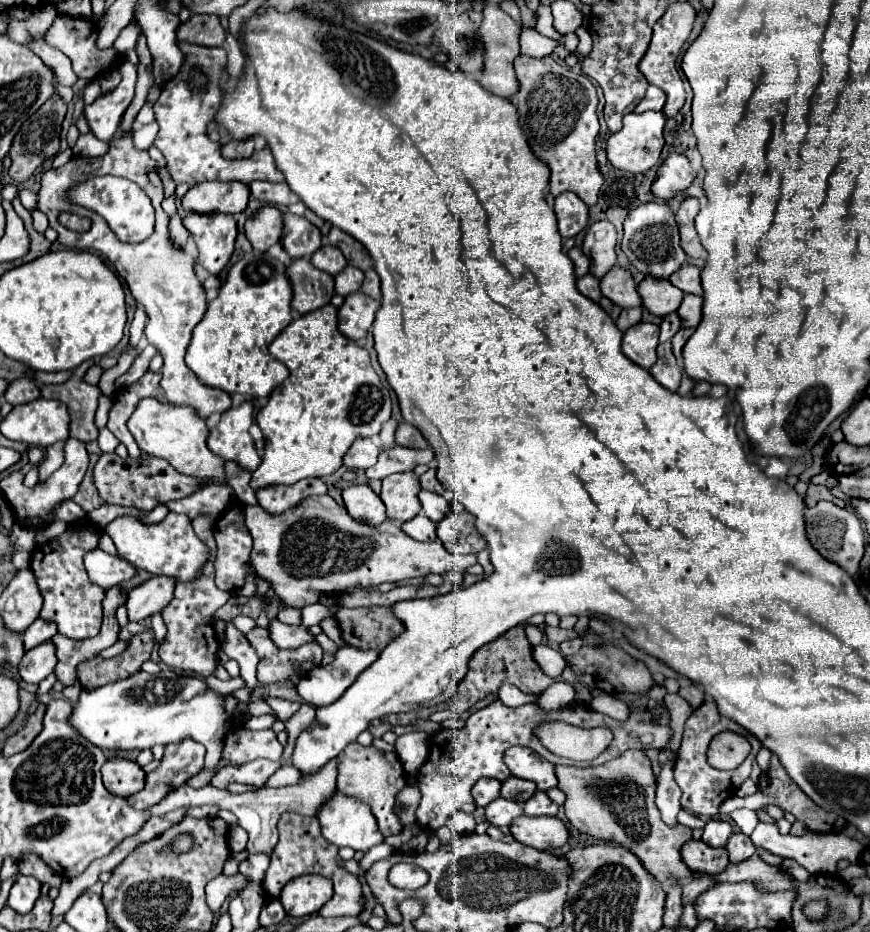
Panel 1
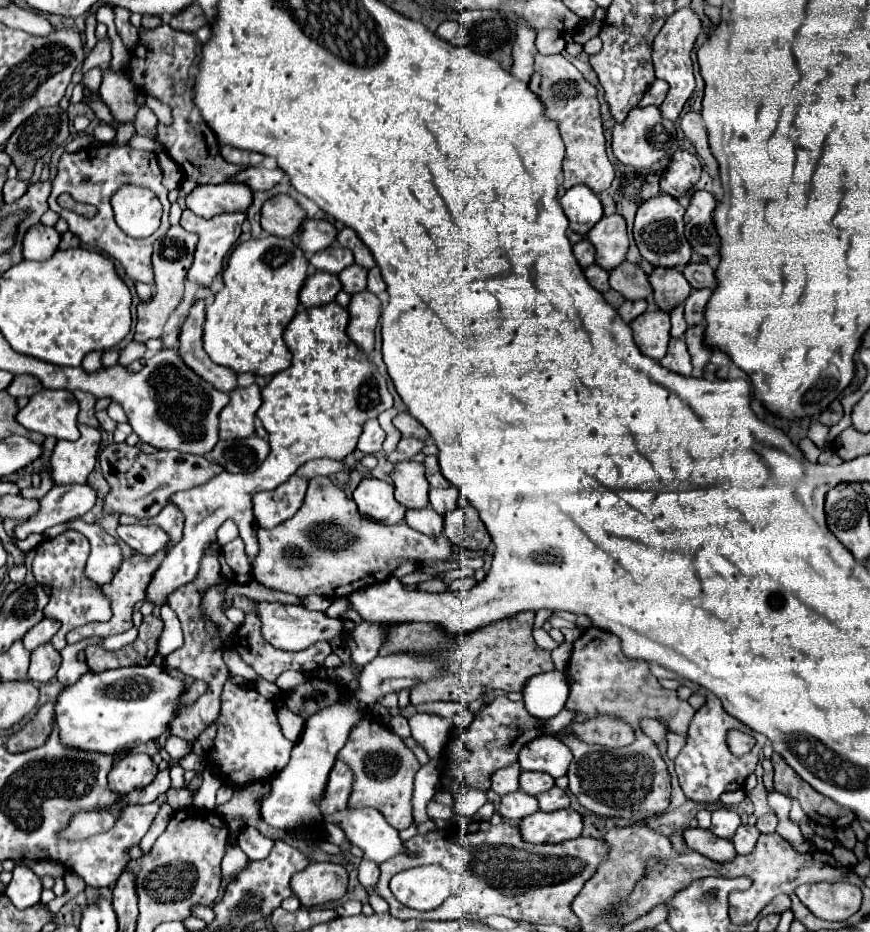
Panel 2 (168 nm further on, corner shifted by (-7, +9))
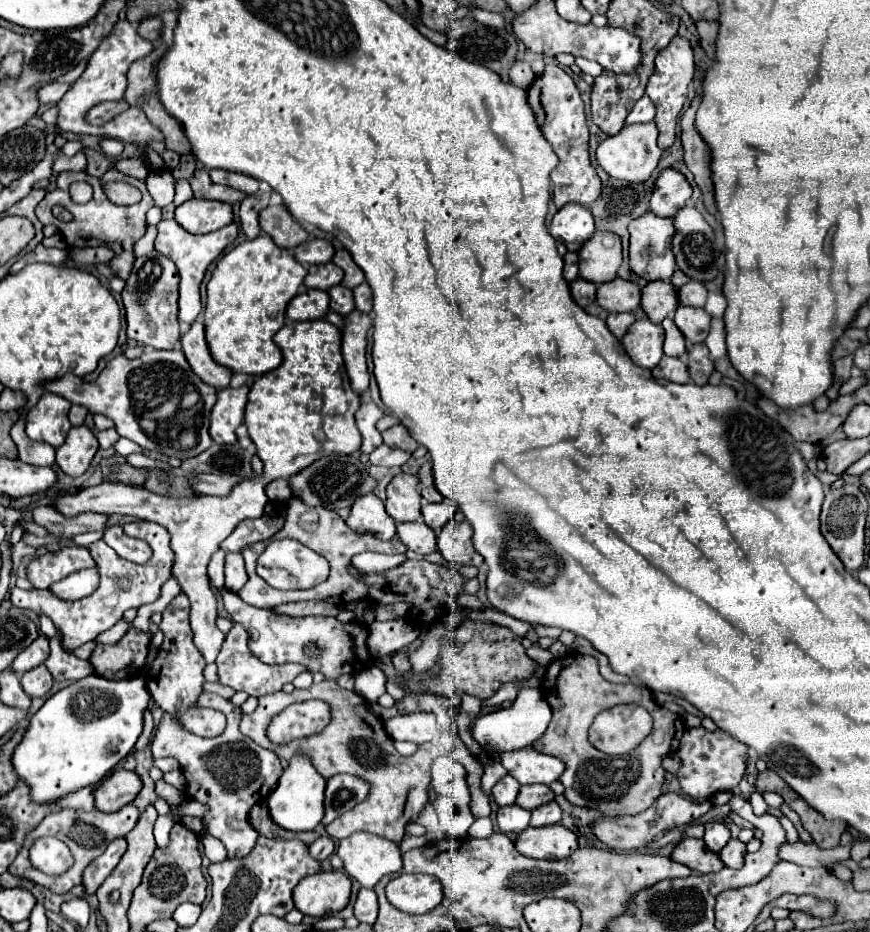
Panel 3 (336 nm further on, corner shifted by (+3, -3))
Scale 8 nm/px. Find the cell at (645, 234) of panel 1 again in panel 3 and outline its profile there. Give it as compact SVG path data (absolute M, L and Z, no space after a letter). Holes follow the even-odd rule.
M647 211L645 215L641 215L639 219L633 219L629 223L629 233L631 233L631 241L629 241L631 269L647 281L657 281L657 279L669 281L675 271L675 257L671 251L671 239L675 235L673 219L659 217L659 215L653 215L651 211Z

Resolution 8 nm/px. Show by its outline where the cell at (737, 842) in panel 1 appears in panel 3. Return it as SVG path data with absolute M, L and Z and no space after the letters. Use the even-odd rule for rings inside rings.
M729 839L729 843L719 851L719 857L725 863L725 867L741 869L745 853L747 853L745 851L745 843L741 843L739 839Z

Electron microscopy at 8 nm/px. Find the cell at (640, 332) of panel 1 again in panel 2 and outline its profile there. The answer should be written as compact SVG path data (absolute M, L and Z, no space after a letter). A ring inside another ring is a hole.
M647 311L645 315L639 315L631 323L631 329L633 329L635 343L643 355L647 355L655 361L665 357L667 345L671 339L671 335L669 335L669 329L671 329L669 313L665 313L665 311L649 313Z

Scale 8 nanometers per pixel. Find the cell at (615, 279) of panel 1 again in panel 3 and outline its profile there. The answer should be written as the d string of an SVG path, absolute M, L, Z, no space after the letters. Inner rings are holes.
M615 277L609 283L597 287L597 303L607 311L635 311L641 305L641 289L639 285Z

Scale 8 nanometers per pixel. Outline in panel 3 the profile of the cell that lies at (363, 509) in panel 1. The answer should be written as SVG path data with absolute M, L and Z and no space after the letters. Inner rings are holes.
M373 493L355 499L347 525L357 533L373 533L383 541L395 535L395 521L387 515L383 501Z

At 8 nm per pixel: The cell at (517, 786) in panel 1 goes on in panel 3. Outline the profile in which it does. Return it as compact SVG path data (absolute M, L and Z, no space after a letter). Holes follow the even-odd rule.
M525 785L525 787L521 787L521 791L517 795L517 805L533 811L535 807L541 807L541 805L553 801L553 797L555 795L547 785Z

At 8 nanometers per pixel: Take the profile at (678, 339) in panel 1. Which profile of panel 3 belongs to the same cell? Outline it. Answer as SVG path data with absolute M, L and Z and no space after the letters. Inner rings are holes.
M703 343L689 345L687 349L687 367L689 367L689 377L695 385L705 385L713 365L709 361L709 349Z

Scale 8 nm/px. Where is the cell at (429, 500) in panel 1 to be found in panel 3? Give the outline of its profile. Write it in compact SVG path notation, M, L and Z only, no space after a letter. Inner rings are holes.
M443 499L441 503L427 503L427 505L423 505L421 507L421 515L423 515L423 521L435 533L439 533L441 527L451 519L455 509L457 509L457 505L451 499Z

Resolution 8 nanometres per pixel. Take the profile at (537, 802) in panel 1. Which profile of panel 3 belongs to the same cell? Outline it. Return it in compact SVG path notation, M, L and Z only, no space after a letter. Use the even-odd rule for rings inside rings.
M555 801L545 803L545 805L531 811L531 827L553 825L553 823L559 823L559 821L561 821L561 807Z

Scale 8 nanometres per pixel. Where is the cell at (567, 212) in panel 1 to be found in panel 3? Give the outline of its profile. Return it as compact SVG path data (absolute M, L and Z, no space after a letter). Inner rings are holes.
M567 203L559 209L551 221L551 235L561 239L569 251L579 251L579 247L591 239L595 233L593 215L587 207L579 203Z

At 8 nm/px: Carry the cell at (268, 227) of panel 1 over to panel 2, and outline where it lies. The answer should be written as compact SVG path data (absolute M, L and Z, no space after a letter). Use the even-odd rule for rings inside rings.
M275 195L265 201L261 211L261 227L269 235L291 237L307 219L305 209L289 195Z

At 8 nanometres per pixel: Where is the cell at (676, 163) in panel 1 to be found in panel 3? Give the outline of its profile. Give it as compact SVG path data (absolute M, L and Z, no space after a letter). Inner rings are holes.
M663 169L651 193L651 211L655 215L673 217L691 197L691 185L677 169Z

